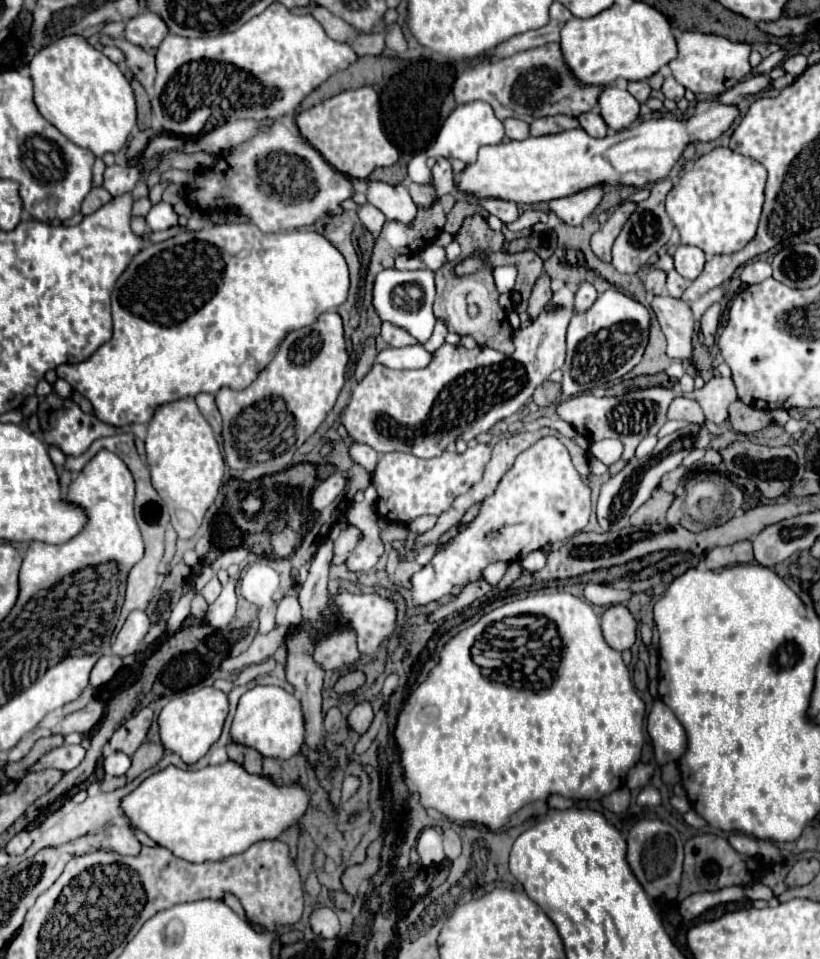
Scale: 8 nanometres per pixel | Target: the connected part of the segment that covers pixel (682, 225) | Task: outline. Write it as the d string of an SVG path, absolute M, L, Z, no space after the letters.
M713 148L687 168L667 194L667 214L681 234L681 244L701 248L707 256L741 250L759 224L767 170L731 148Z

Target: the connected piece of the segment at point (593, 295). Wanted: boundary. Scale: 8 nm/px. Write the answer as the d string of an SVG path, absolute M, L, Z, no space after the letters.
M583 282L575 294L575 312L581 312L581 310L587 310L589 306L593 306L593 302L597 300L597 290Z

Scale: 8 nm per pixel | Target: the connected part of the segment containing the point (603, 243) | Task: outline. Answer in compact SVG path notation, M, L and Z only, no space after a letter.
M621 202L619 208L615 208L615 212L611 214L611 218L607 220L607 224L601 226L599 232L593 234L593 238L591 238L591 250L593 250L593 254L599 260L611 262L611 246L613 246L615 238L619 236L623 224L627 222L627 218L631 216L633 210L635 210L633 202Z

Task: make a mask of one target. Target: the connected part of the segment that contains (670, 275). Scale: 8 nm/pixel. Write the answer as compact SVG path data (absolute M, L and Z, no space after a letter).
M677 270L667 272L667 292L669 292L669 296L681 298L681 294L685 292L687 286L689 286L689 280L685 280Z

